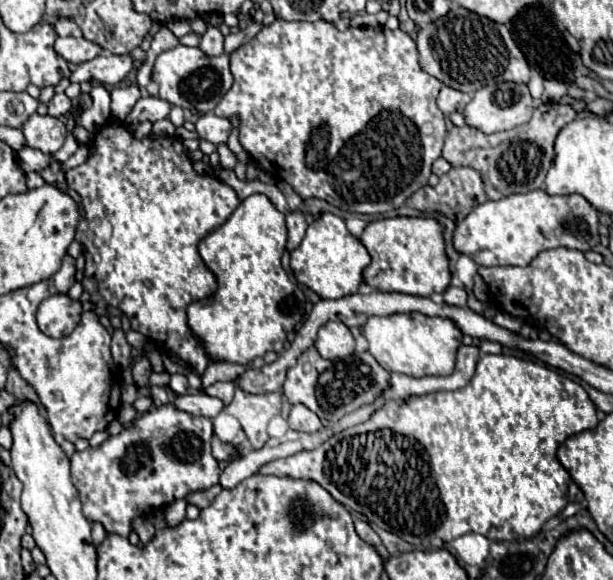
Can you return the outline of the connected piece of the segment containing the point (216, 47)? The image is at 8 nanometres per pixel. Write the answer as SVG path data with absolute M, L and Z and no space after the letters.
M209 26L207 32L201 36L201 42L199 42L199 48L207 54L207 56L219 56L223 54L223 34Z

